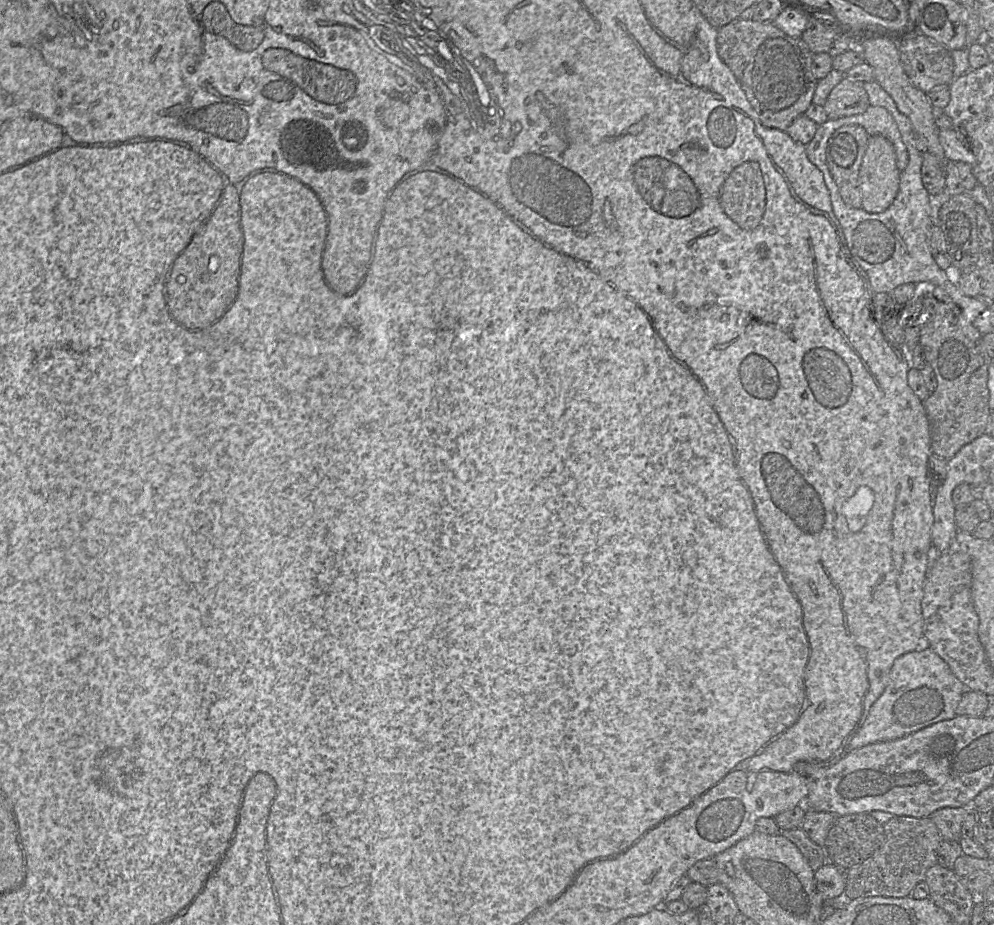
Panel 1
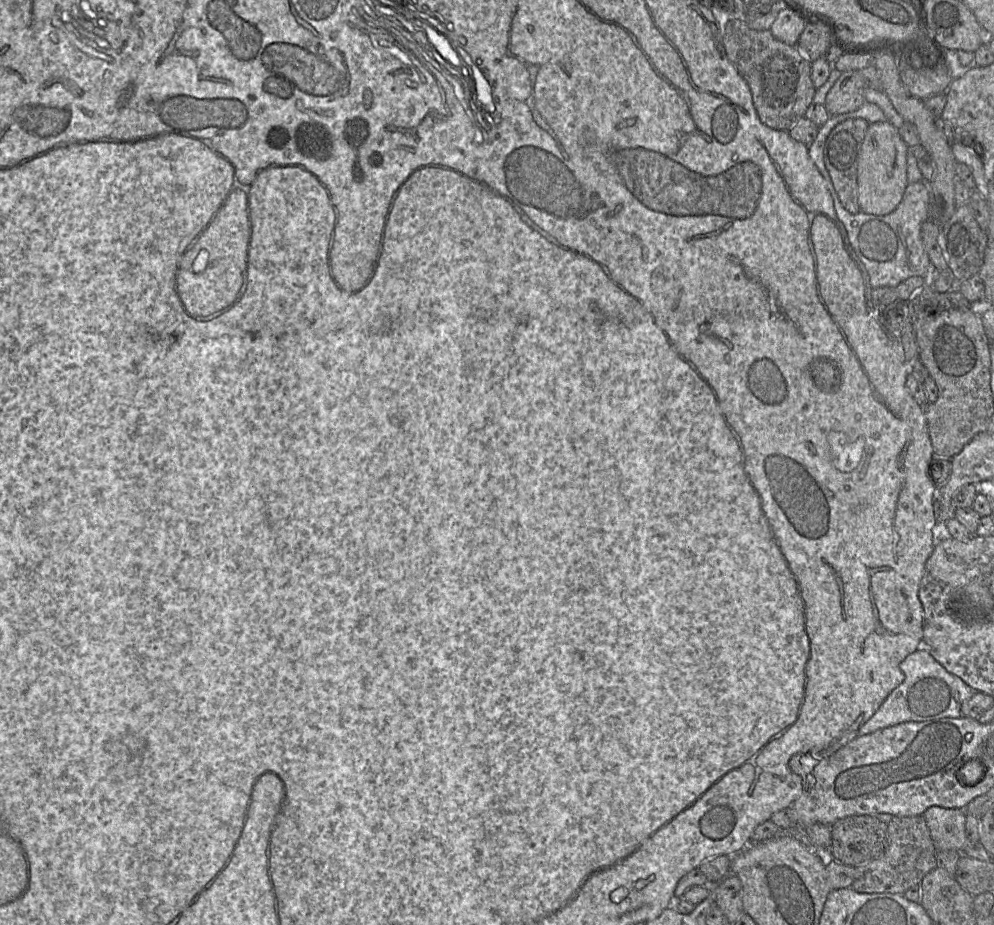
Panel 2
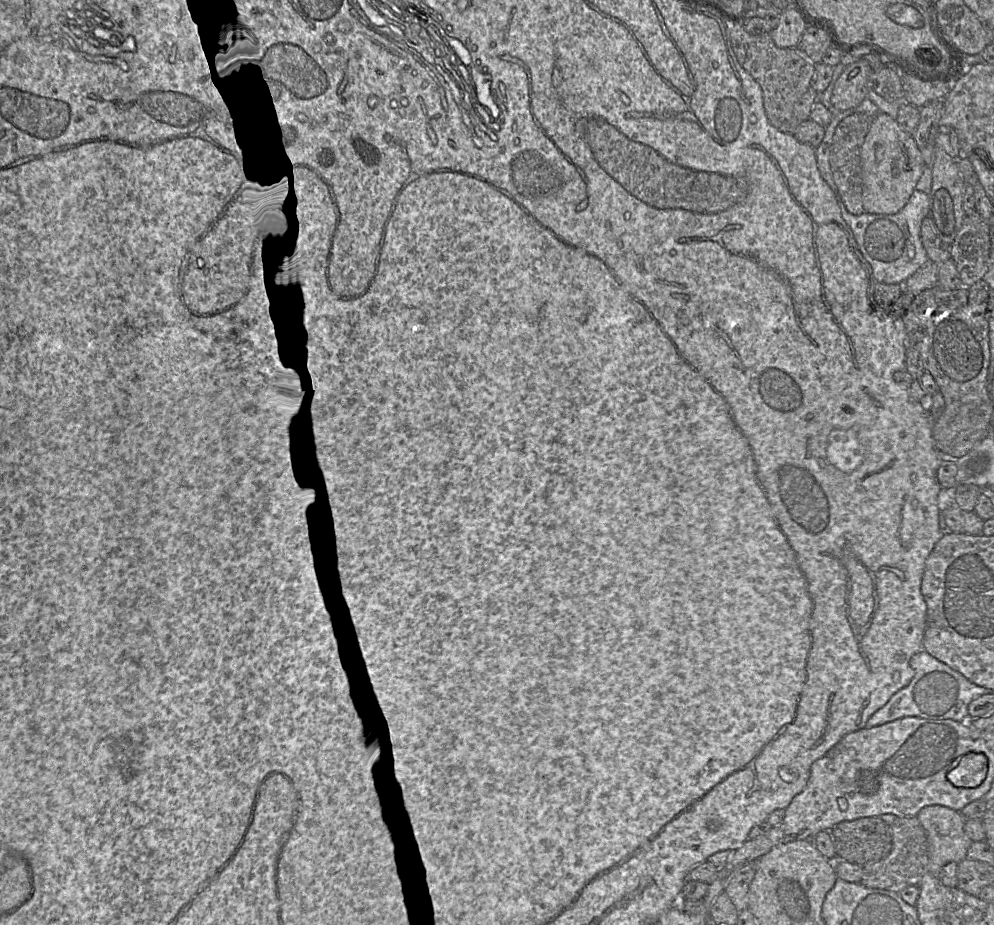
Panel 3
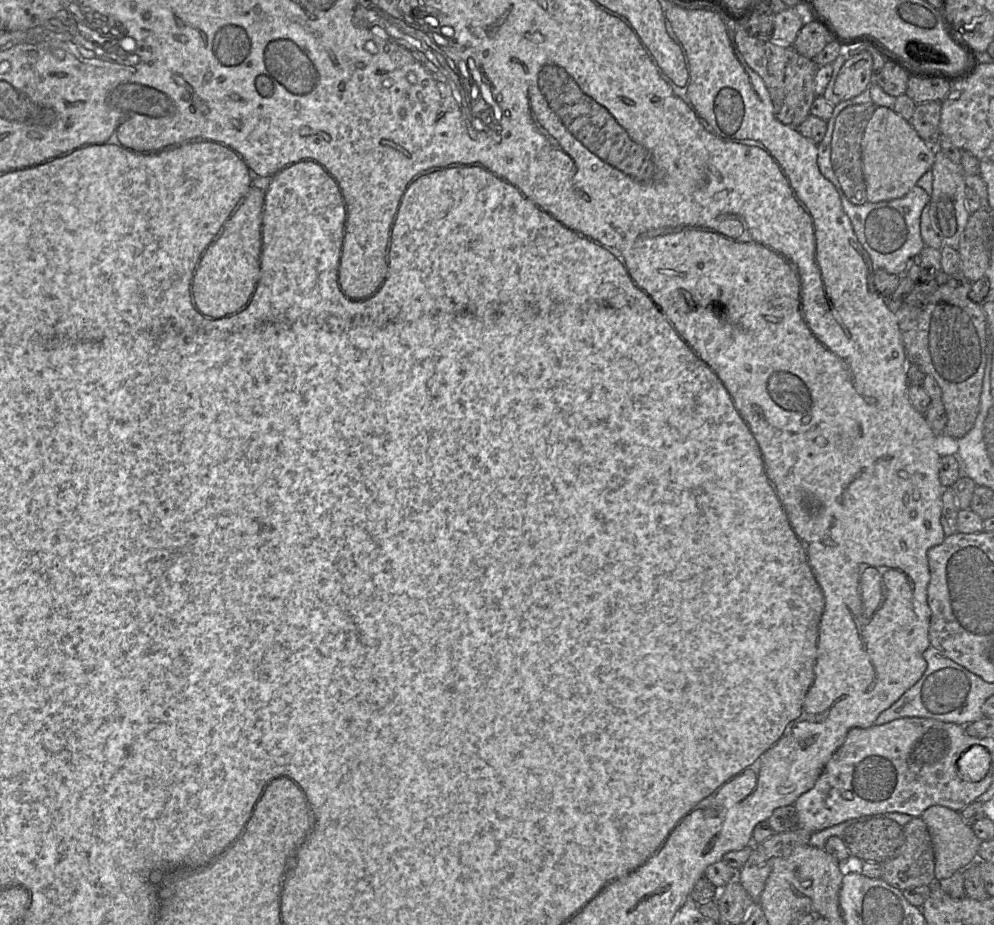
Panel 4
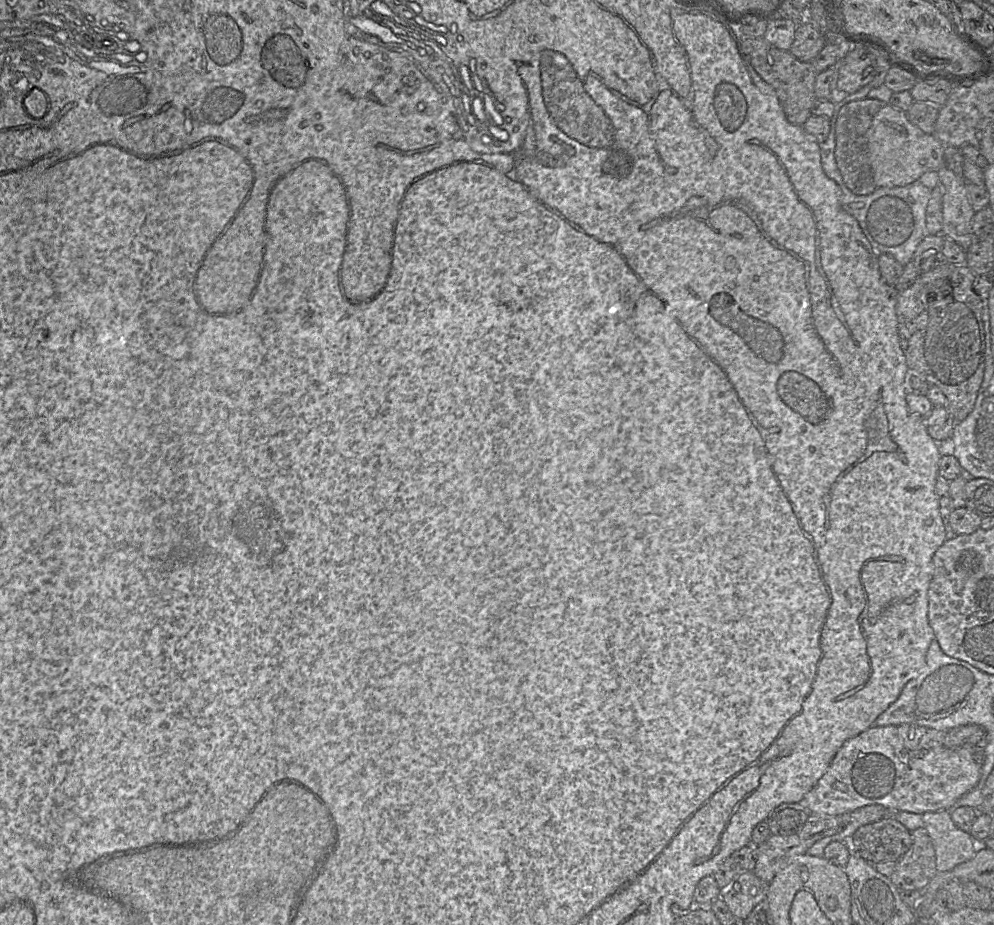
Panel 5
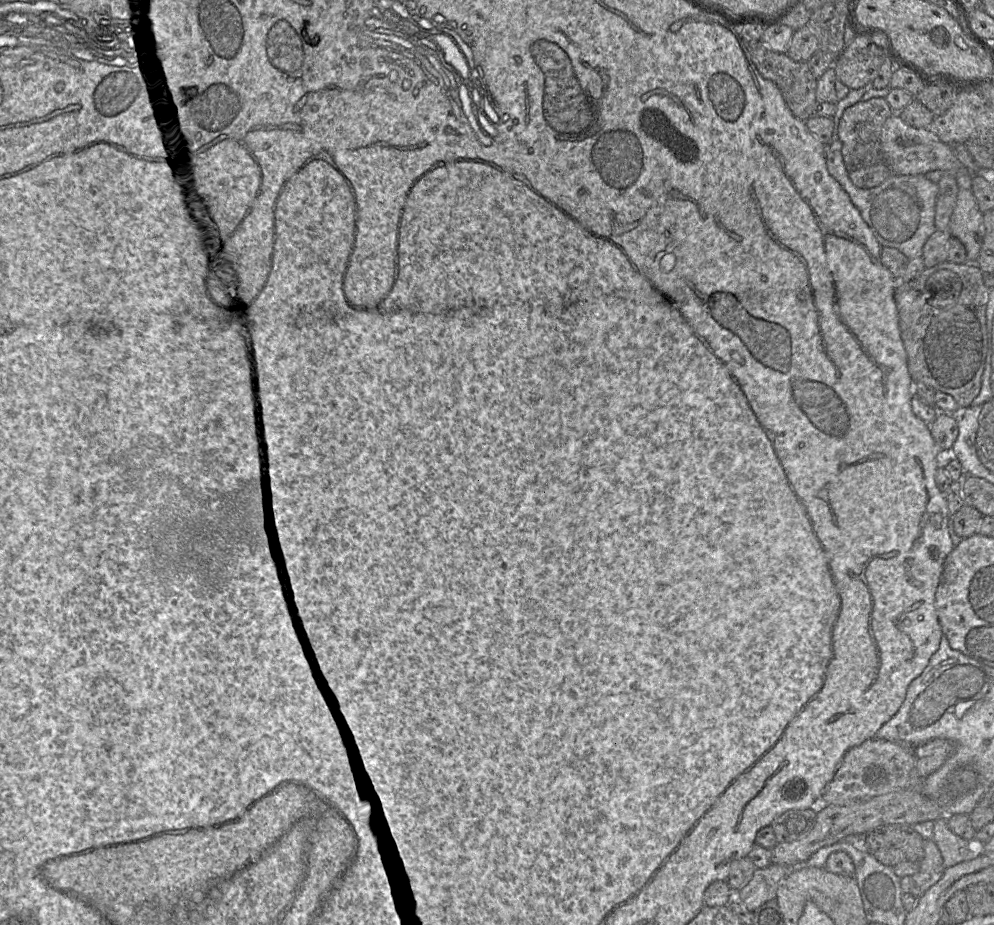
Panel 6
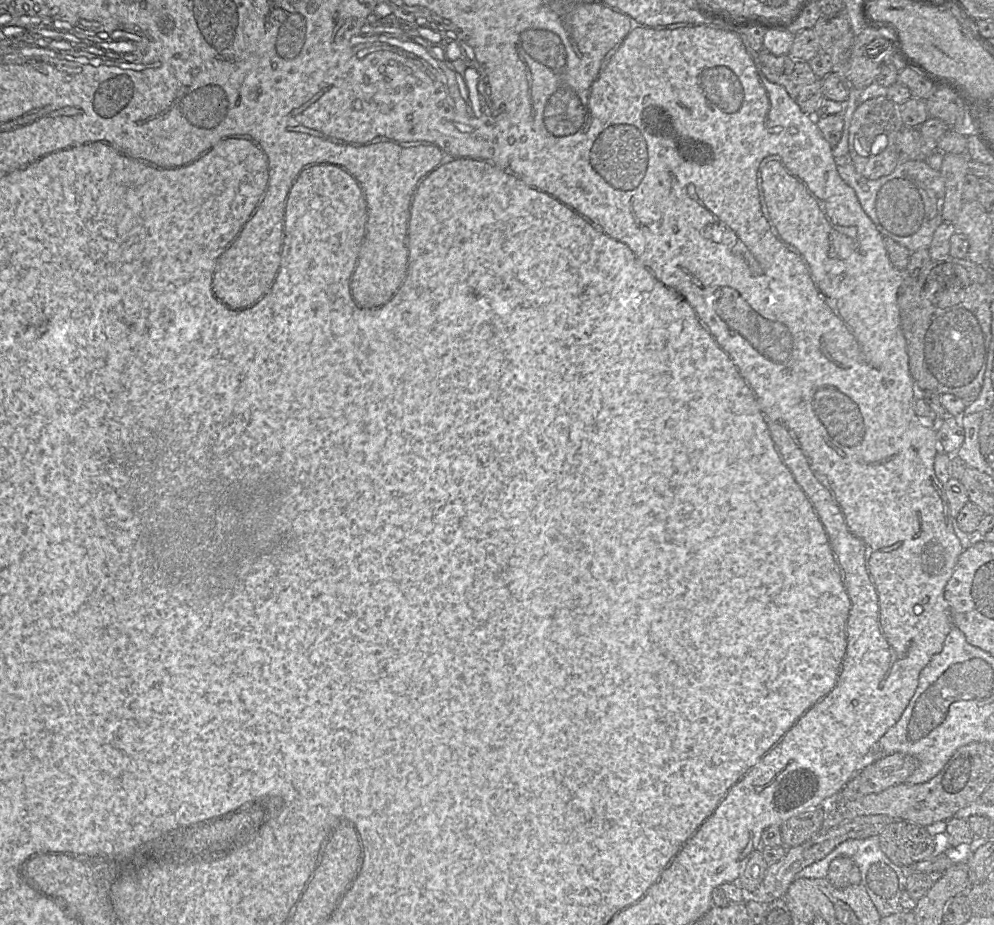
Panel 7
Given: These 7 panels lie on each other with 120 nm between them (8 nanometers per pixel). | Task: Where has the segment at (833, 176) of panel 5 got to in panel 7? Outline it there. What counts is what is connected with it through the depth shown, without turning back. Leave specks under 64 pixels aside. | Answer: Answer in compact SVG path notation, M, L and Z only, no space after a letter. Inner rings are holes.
M852 88L846 100L846 108L842 115L842 137L832 149L837 172L854 190L862 209L883 238L894 240L910 252L928 248L936 228L943 222L944 180L940 171L932 169L925 160L902 160L892 173L877 180L868 180L856 171L849 154L848 137L851 119L861 92L862 90Z

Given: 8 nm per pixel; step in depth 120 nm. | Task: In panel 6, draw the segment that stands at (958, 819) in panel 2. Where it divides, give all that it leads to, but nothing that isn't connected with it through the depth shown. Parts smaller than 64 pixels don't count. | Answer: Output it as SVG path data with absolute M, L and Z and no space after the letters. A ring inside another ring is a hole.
M946 816L934 821L932 839L941 852L945 868L971 859L974 853L978 851L974 842L957 836L949 829Z

